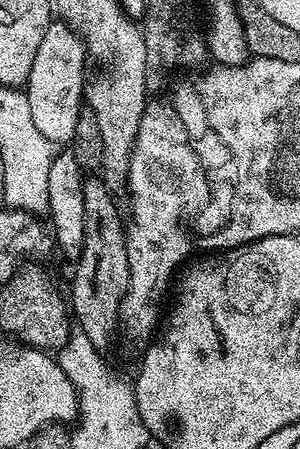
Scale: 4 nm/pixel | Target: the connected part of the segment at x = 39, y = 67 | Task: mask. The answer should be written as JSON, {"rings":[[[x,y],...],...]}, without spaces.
{"rings":[[[60,19],[50,21],[47,31],[43,31],[35,63],[31,65],[27,94],[32,122],[53,147],[68,146],[75,135],[83,108],[83,94],[87,88],[85,61],[87,54],[81,36]]]}

